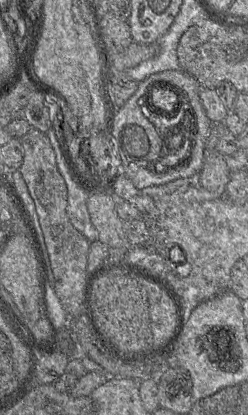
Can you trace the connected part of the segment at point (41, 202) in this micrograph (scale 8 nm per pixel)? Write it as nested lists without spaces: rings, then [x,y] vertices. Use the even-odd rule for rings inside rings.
[[[31,128],[20,139],[22,144],[24,155],[23,161],[18,169],[21,173],[28,192],[34,201],[36,212],[39,218],[39,223],[44,235],[45,245],[47,248],[51,269],[54,276],[54,291],[59,298],[64,310],[68,314],[68,327],[69,320],[74,317],[78,317],[83,314],[83,288],[85,278],[87,275],[87,260],[90,242],[77,231],[67,216],[67,186],[64,178],[60,174],[54,149],[51,146],[50,140],[46,133],[39,131],[36,128]]]

